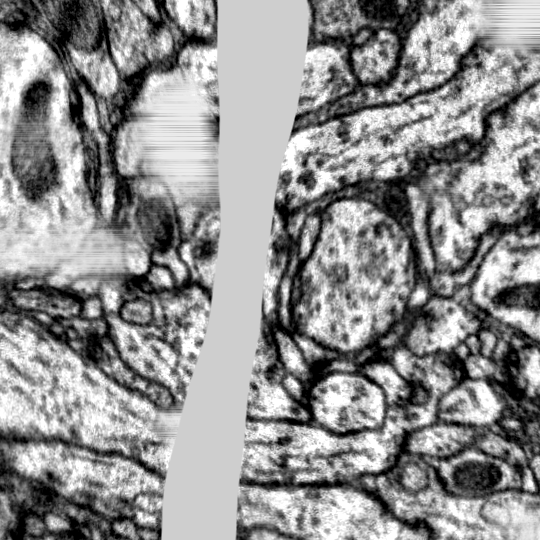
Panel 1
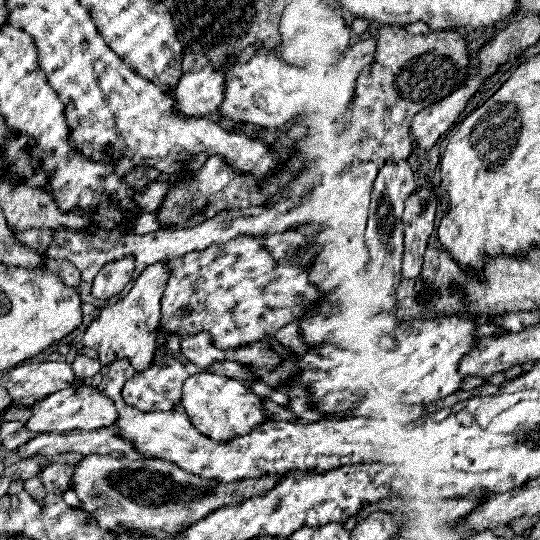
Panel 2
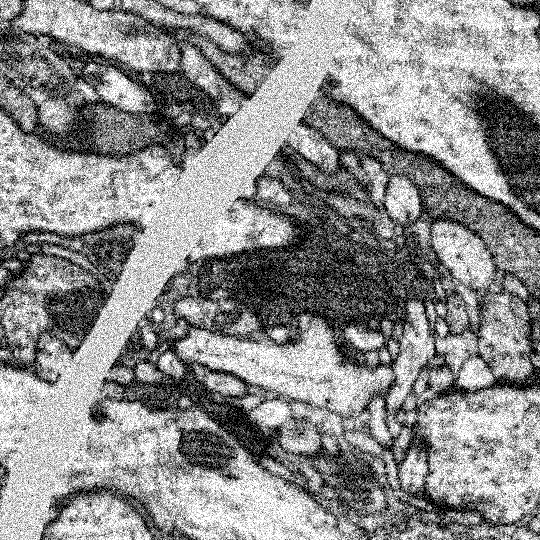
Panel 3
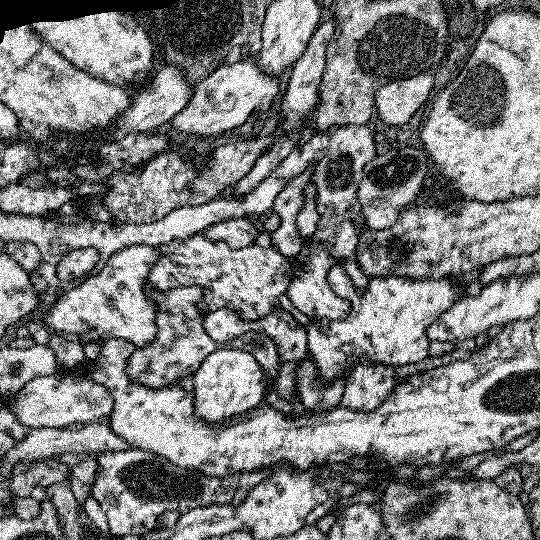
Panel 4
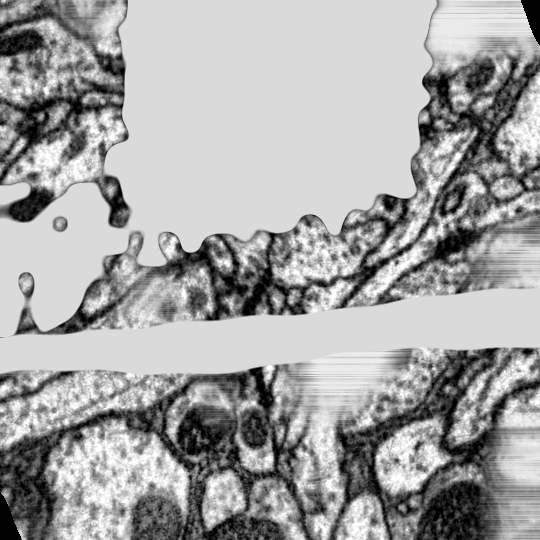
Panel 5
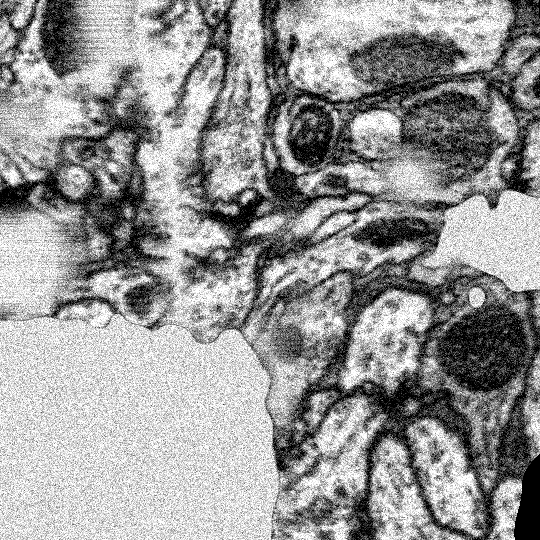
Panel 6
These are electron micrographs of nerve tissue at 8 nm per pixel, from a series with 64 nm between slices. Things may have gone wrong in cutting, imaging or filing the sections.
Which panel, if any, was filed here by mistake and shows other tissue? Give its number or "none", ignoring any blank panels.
3

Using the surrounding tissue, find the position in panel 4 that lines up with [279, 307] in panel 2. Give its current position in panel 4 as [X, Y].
[268, 280]

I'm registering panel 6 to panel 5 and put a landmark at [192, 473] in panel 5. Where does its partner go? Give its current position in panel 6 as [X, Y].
[342, 110]

